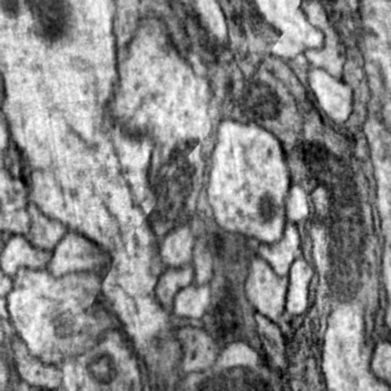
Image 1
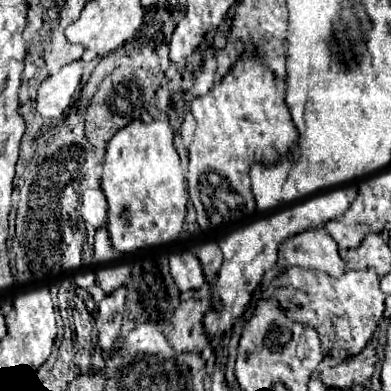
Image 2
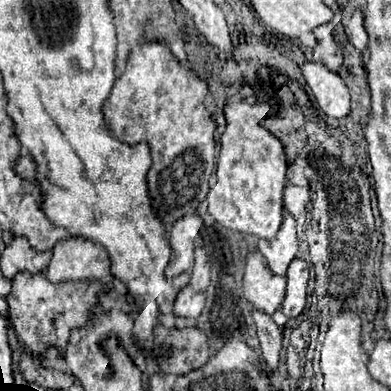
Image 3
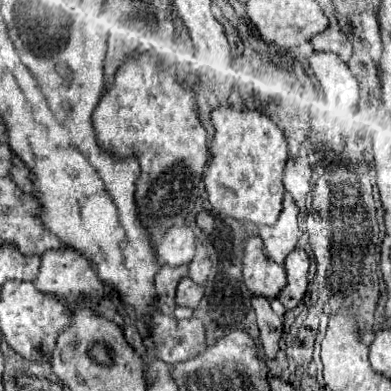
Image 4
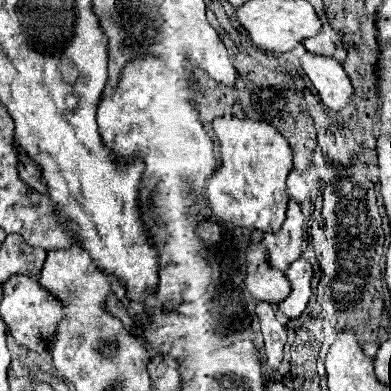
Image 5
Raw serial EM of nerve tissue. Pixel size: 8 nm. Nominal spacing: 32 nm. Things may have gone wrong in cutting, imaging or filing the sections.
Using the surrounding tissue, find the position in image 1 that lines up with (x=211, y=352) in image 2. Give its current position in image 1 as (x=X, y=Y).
(x=168, y=378)

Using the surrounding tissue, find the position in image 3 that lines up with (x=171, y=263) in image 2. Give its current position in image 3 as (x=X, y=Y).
(x=205, y=293)

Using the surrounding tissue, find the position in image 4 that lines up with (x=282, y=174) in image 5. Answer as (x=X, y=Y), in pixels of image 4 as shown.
(x=277, y=165)

